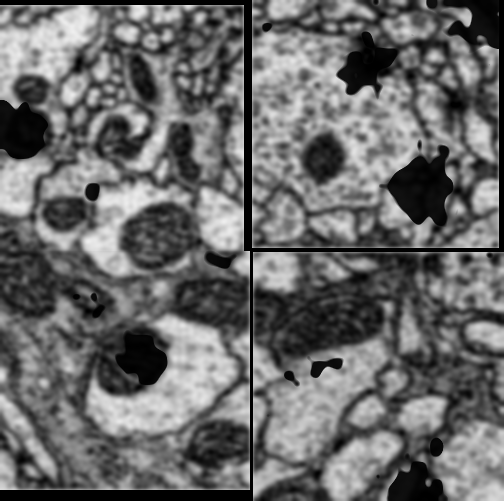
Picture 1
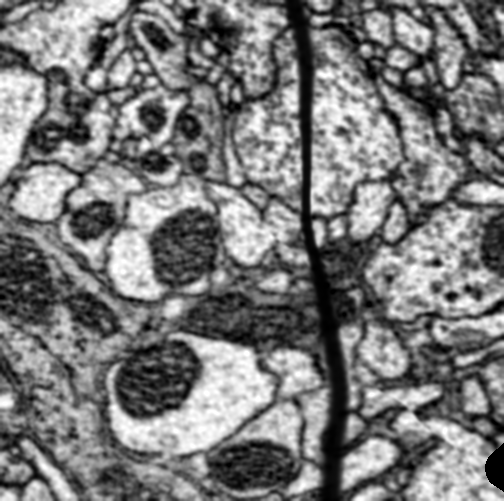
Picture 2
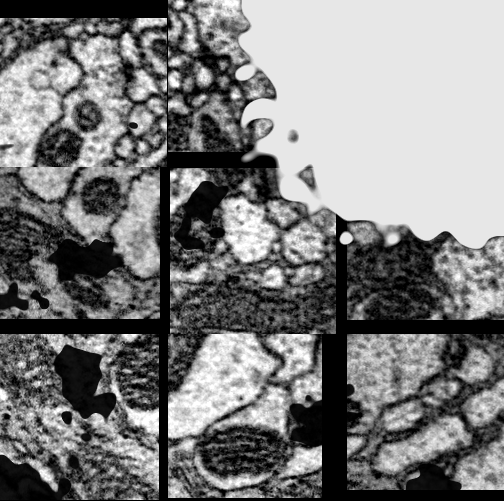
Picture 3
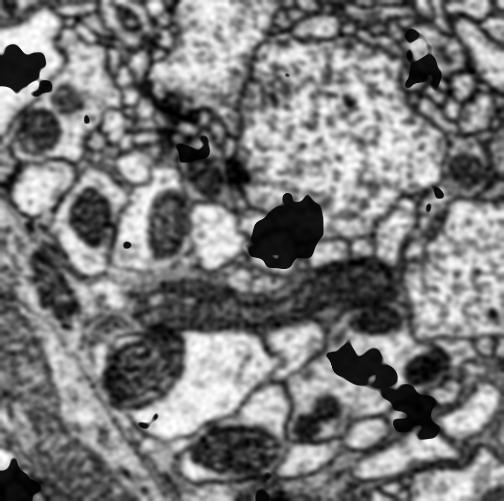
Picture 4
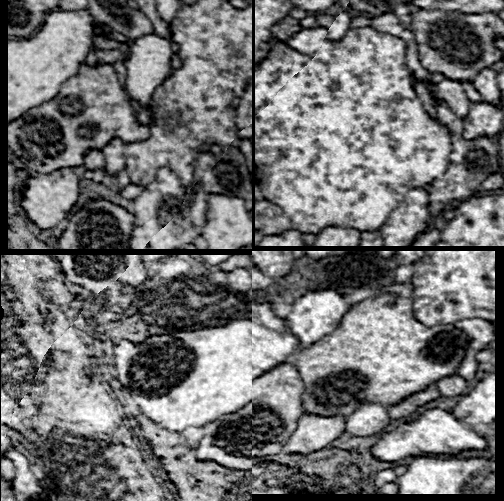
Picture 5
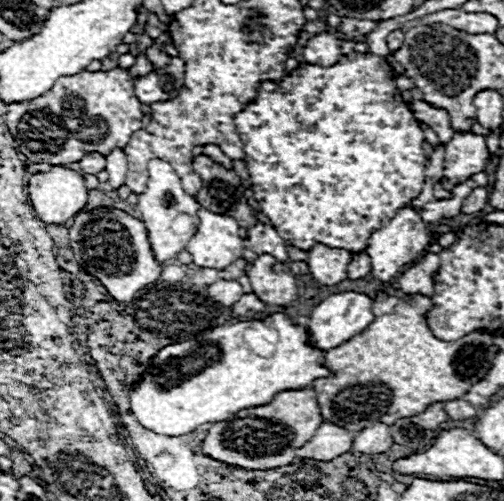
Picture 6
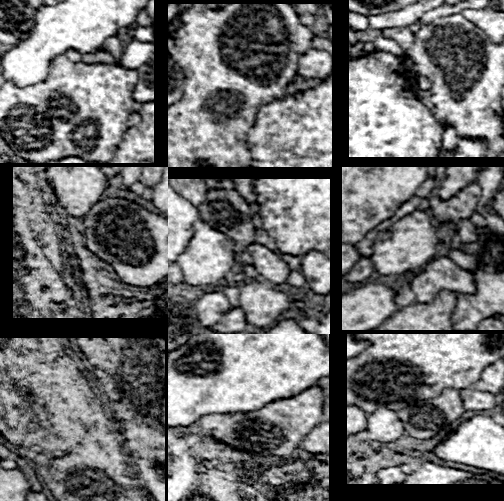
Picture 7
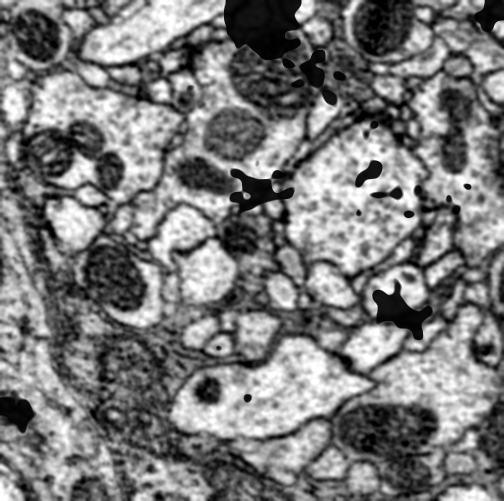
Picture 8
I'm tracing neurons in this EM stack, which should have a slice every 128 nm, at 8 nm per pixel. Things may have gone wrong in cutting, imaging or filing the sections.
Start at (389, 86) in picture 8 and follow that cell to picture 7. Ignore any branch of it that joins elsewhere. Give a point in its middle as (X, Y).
(404, 37)

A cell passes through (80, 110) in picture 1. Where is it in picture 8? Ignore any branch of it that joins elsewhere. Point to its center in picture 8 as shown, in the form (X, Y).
(89, 196)

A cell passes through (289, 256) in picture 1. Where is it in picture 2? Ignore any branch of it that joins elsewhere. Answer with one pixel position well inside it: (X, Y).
(277, 282)

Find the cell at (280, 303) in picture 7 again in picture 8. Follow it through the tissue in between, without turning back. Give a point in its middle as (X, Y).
(255, 330)

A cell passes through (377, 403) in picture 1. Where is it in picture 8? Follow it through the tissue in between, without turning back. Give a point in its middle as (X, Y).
(362, 479)

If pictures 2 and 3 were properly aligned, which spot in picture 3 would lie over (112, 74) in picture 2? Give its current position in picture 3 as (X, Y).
(137, 102)

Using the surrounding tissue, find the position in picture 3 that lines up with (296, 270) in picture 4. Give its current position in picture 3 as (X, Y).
(326, 270)

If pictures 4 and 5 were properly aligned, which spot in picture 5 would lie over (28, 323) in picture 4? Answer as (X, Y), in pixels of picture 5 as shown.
(22, 337)

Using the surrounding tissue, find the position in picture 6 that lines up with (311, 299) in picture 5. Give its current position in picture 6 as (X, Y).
(313, 316)

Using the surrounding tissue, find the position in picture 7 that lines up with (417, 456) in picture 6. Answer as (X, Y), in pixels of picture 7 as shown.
(428, 439)

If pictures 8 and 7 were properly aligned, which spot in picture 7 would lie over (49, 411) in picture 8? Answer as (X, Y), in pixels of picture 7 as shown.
(54, 397)

